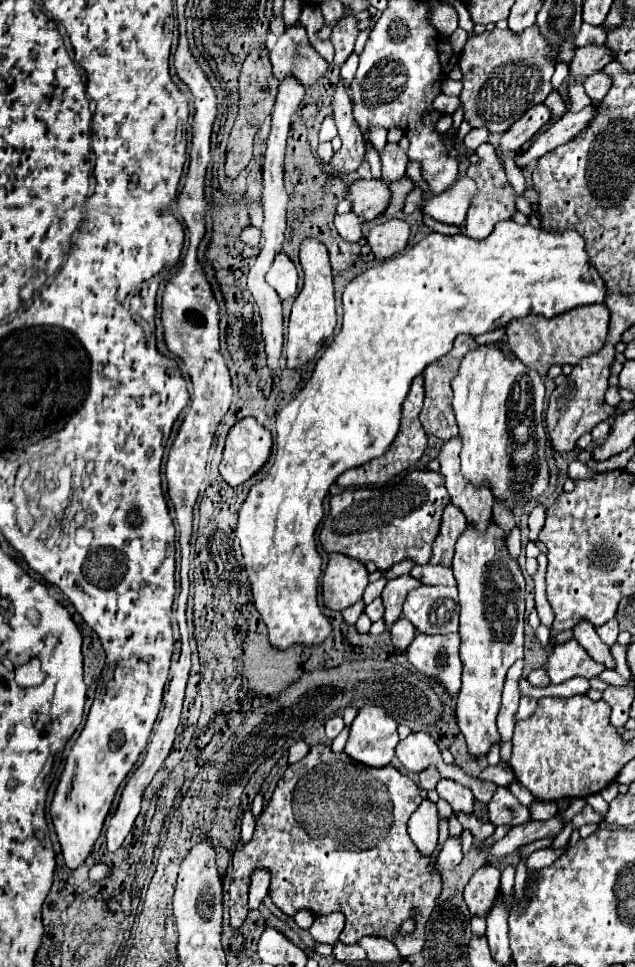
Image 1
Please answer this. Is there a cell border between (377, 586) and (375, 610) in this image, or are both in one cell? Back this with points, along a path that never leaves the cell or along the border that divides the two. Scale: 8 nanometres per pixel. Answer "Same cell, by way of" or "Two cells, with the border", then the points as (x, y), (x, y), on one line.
Two cells, with the border (365, 606), (370, 605), (370, 603), (372, 603), (374, 599), (381, 598)

